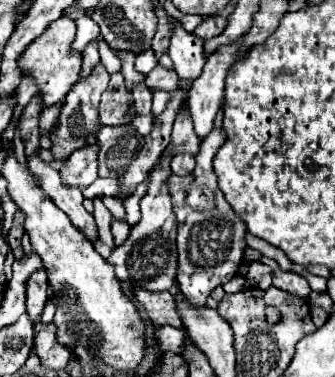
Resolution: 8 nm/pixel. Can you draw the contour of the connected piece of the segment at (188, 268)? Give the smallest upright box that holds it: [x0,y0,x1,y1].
[170,129,246,307]

